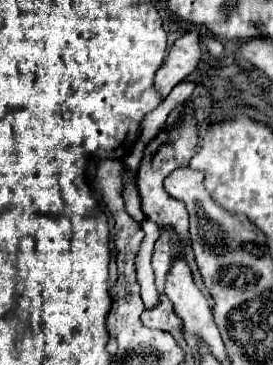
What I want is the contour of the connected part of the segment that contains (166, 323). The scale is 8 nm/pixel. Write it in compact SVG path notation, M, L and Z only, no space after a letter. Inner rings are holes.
M157 288L157 292L159 292L159 304L151 310L145 310L141 314L141 322L149 328L161 328L161 330L167 330L167 332L181 330L181 322L173 312L171 302L165 298L165 292L159 290L159 288Z

